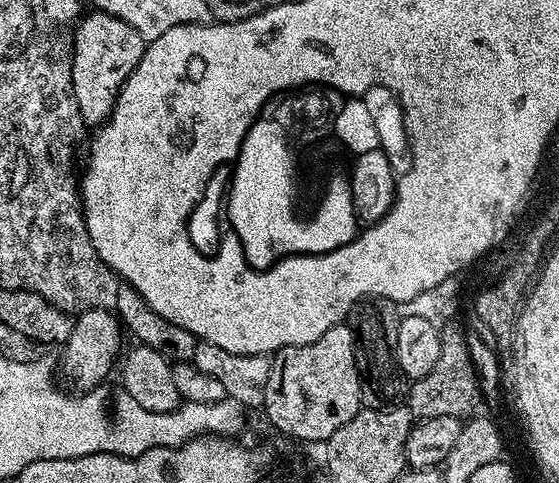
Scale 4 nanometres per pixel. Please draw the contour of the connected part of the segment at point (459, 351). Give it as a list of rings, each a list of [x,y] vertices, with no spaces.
[[[458,323],[445,326],[440,343],[440,359],[436,367],[428,371],[419,381],[409,386],[410,402],[408,408],[415,418],[427,419],[438,416],[456,416],[466,419],[475,412],[482,389],[478,386],[478,373],[474,370],[474,357],[470,354],[470,345],[466,342],[466,333]]]

